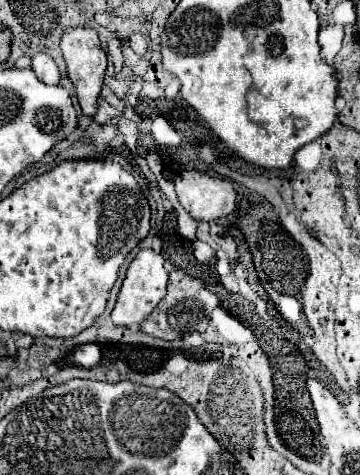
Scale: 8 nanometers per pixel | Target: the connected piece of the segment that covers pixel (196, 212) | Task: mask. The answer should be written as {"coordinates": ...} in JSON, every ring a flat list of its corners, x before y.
{"coordinates":[[184,171,174,179,180,205,196,221,214,221,236,209,232,181,216,179,200,171]]}

